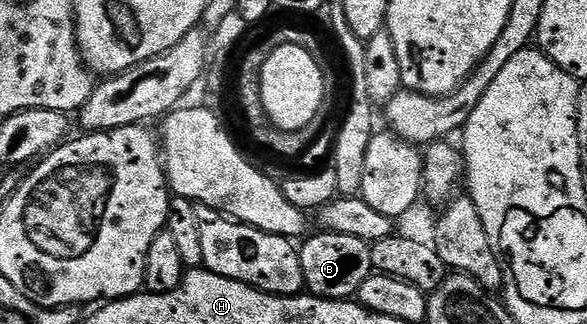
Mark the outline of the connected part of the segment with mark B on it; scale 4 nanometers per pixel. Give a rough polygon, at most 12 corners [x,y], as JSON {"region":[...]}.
{"region":[[322,230],[299,248],[304,289],[352,299],[373,274],[371,244]]}

